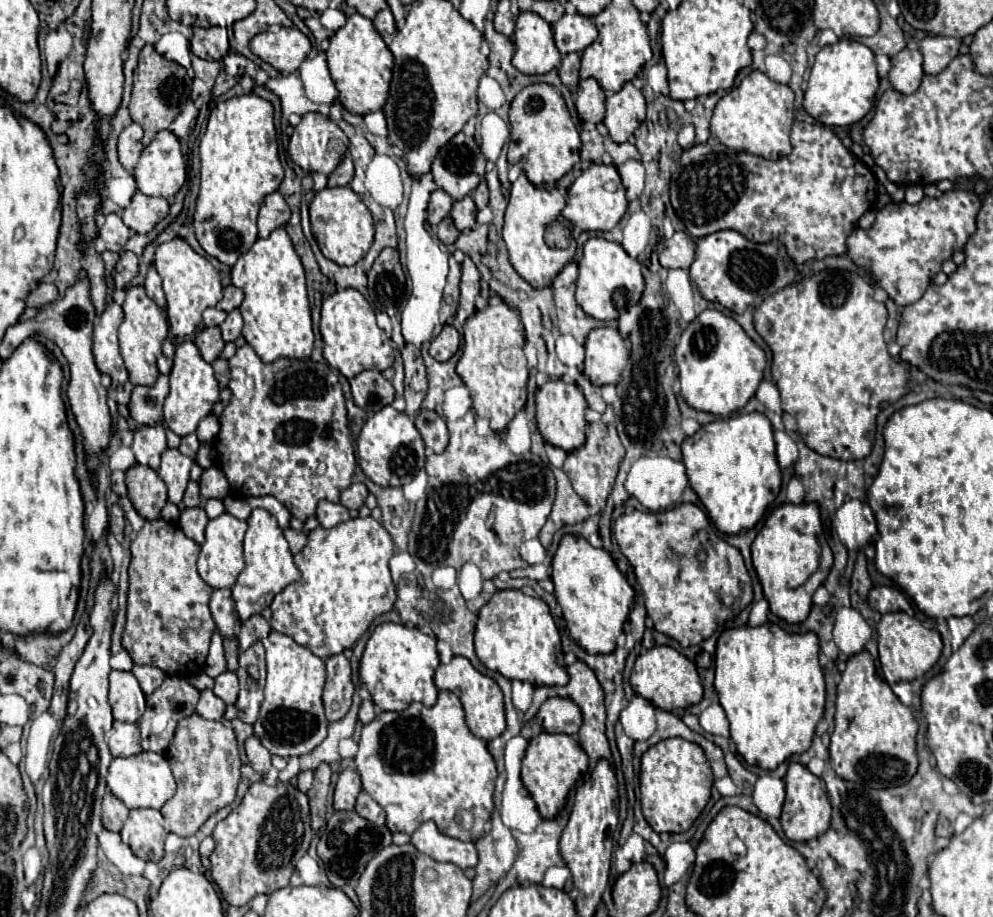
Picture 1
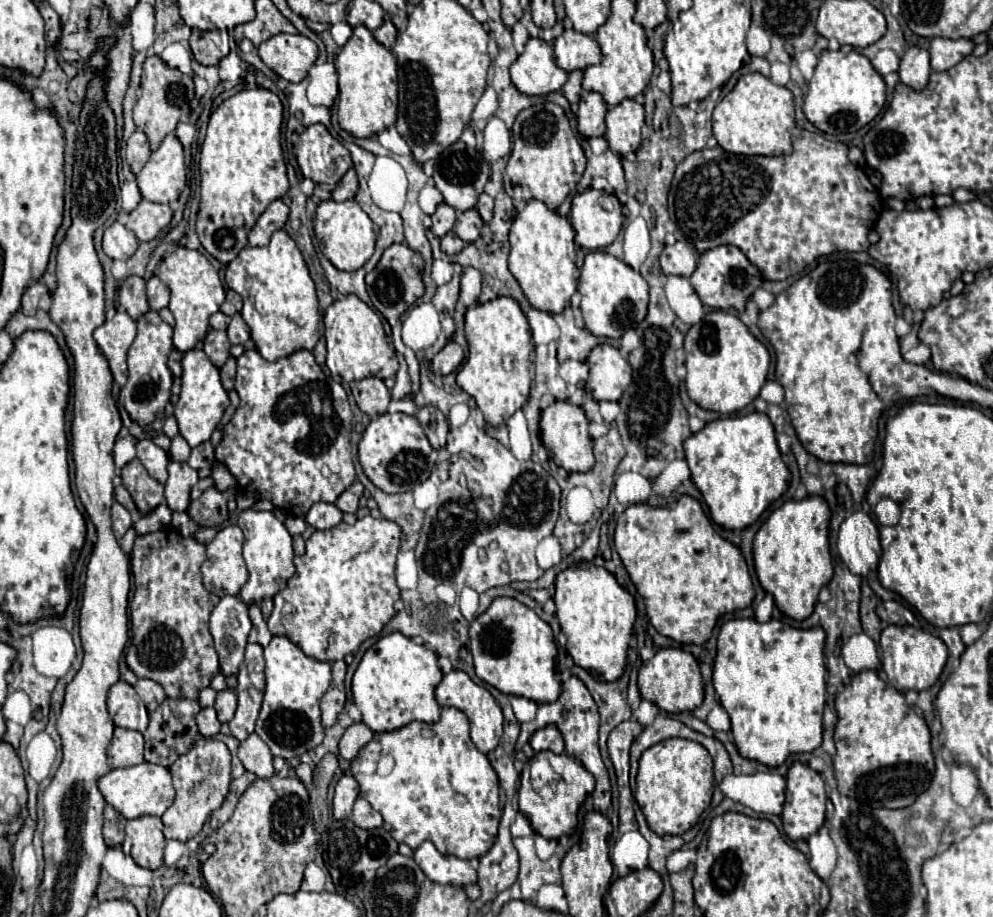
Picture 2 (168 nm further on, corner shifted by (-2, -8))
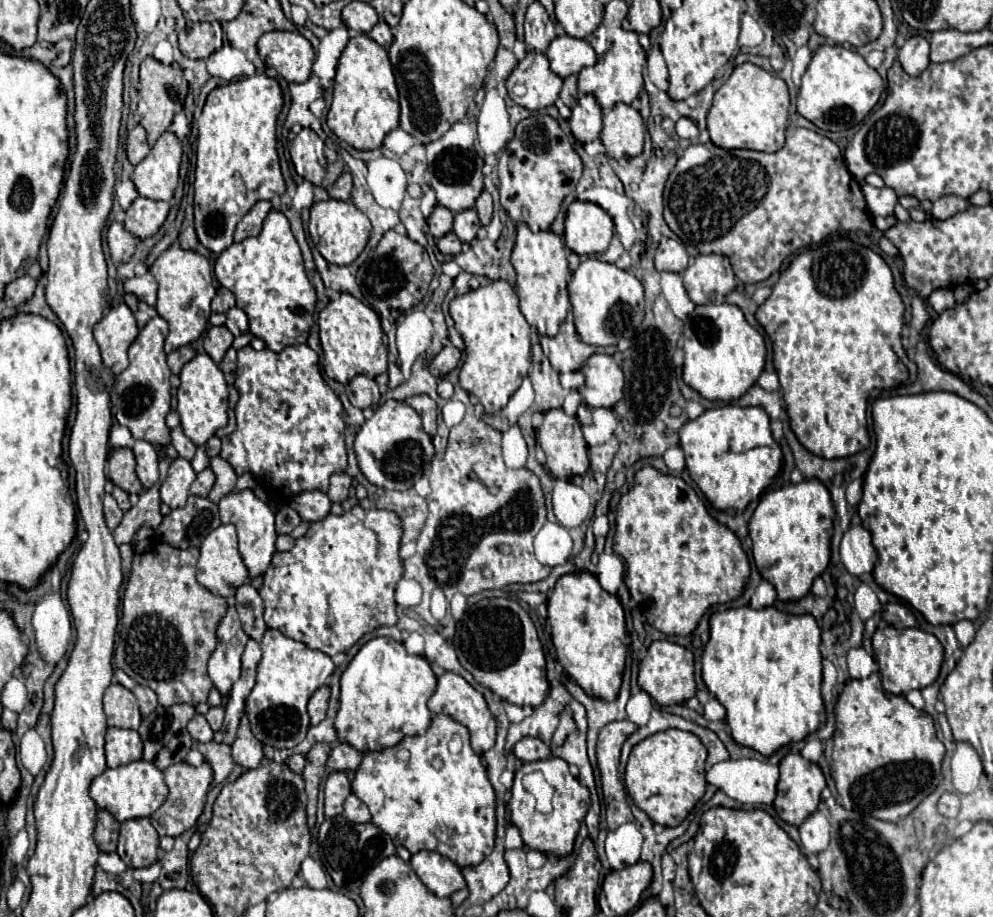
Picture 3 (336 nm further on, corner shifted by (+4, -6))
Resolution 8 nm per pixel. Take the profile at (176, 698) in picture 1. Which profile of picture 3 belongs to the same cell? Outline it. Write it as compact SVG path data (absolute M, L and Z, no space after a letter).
M170 705L170 707L156 707L156 711L152 711L148 717L142 719L142 725L138 729L142 743L144 743L144 761L156 765L158 769L166 769L174 763L180 763L186 759L190 745L192 745L192 737L186 729L188 721L196 715L196 709L192 705Z

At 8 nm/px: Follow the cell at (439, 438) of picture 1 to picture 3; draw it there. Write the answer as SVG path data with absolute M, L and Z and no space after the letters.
M416 395L416 397L410 399L410 405L422 417L424 431L428 435L436 435L436 419L438 419L438 407L436 407L436 403L428 395Z

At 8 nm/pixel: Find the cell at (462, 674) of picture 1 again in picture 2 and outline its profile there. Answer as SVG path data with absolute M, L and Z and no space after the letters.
M450 671L444 675L442 683L436 687L436 701L440 707L456 707L460 709L468 719L470 719L470 731L472 731L472 741L482 753L490 753L496 749L500 737L502 737L502 709L494 701L488 689L476 685L464 671Z

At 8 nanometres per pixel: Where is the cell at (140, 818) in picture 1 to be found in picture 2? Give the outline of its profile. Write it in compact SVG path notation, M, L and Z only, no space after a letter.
M138 817L138 819L127 820L125 827L125 839L121 845L125 855L132 856L132 859L146 869L158 869L160 865L164 863L162 855L164 855L164 845L166 845L166 839L162 835L162 821L160 817Z

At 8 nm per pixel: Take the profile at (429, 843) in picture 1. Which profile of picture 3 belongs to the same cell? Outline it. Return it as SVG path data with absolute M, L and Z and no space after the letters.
M418 851L410 859L410 867L416 871L420 881L438 897L450 897L454 891L466 887L460 867L434 851Z

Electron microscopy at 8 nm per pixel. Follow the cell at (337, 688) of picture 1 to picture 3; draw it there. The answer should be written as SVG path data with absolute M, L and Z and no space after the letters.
M328 685L320 687L320 689L310 697L310 701L308 701L308 713L310 713L312 725L318 725L318 723L326 717L328 699L330 699L330 687L328 687Z

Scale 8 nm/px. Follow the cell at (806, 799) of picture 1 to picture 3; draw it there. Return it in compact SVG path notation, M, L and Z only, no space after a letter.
M790 753L780 761L780 781L778 781L778 793L774 799L774 809L782 821L788 825L800 825L808 813L814 813L820 803L820 793L826 787L826 779L816 763L806 761L798 753Z

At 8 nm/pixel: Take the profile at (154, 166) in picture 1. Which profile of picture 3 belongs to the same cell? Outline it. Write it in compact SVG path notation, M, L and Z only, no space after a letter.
M162 133L150 153L136 165L132 181L142 197L168 201L178 183L182 147L174 133Z

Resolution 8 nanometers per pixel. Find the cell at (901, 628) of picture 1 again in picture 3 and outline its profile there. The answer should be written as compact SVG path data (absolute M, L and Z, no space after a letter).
M884 627L876 629L872 637L872 647L876 653L876 661L880 665L880 677L882 685L888 693L894 695L904 695L912 689L924 689L932 685L940 673L940 665L944 659L944 649L940 641L922 629L894 629L894 627Z

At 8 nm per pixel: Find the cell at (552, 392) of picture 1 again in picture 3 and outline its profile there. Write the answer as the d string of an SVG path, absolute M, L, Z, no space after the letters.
M550 409L544 413L544 421L536 431L536 441L546 453L546 467L552 471L552 477L556 479L572 479L576 475L584 475L590 467L588 461L588 445L584 441L580 423L576 417L566 415L562 409Z

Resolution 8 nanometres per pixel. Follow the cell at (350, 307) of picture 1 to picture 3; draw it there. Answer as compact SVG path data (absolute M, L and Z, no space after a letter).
M342 293L336 301L330 301L318 315L320 325L320 343L324 351L324 371L330 379L338 383L348 383L356 375L378 377L388 369L388 347L384 345L380 317L374 309L352 297L350 293Z

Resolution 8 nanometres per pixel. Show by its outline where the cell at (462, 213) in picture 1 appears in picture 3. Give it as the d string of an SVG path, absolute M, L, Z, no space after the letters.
M466 209L466 211L460 211L454 215L454 233L460 241L466 241L470 243L474 237L476 237L476 231L480 227L480 221L478 221L478 213L474 209Z

